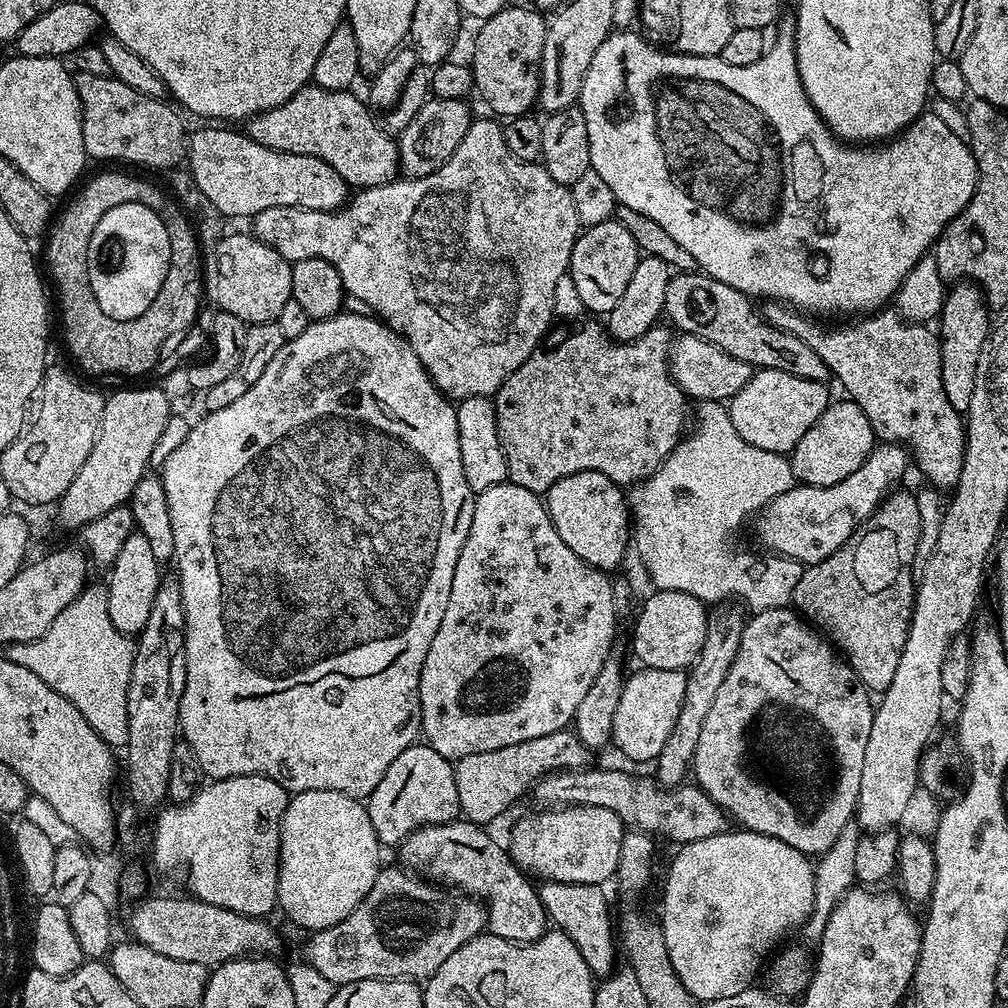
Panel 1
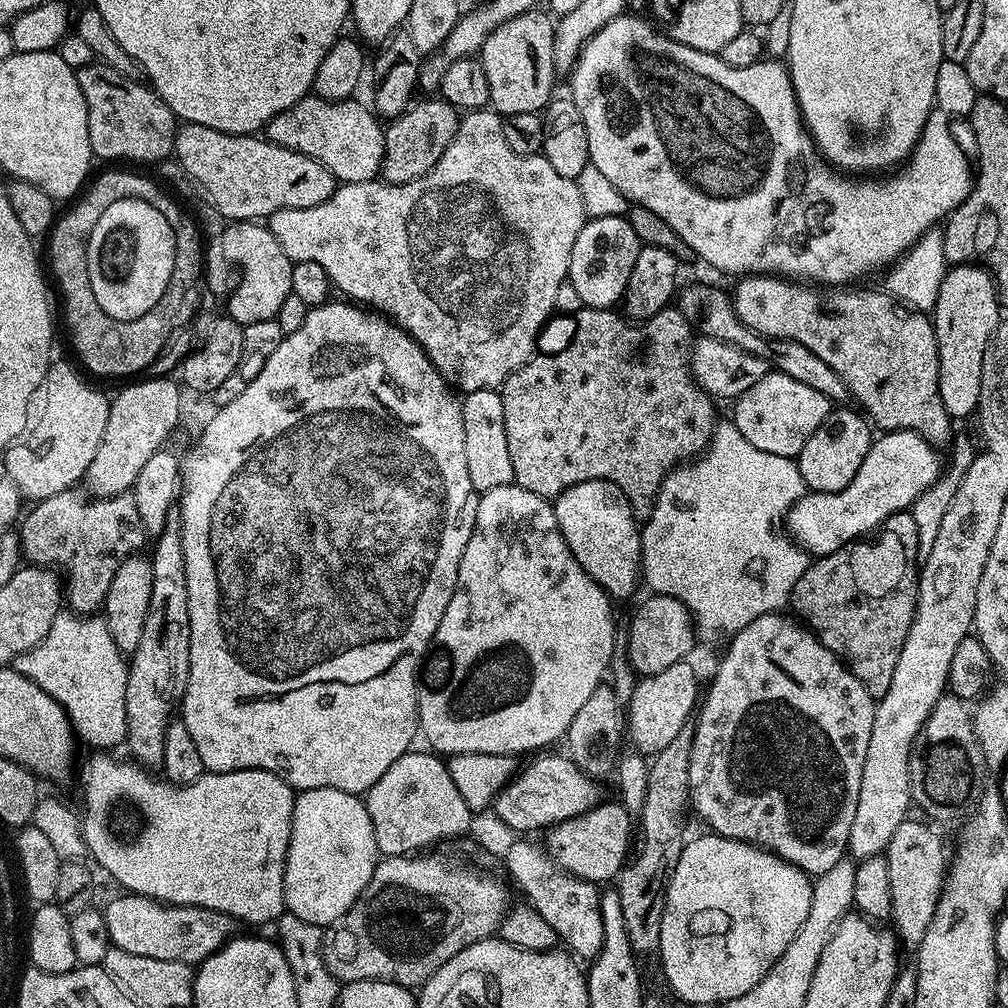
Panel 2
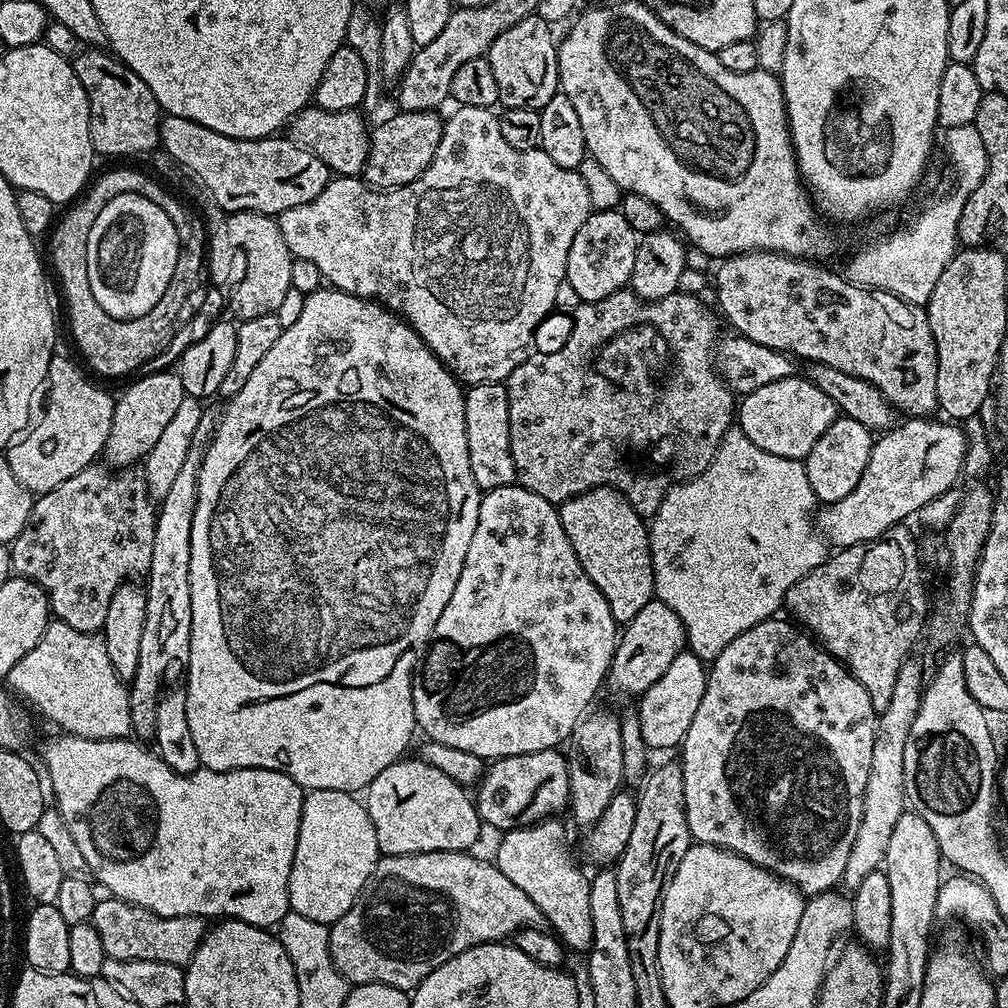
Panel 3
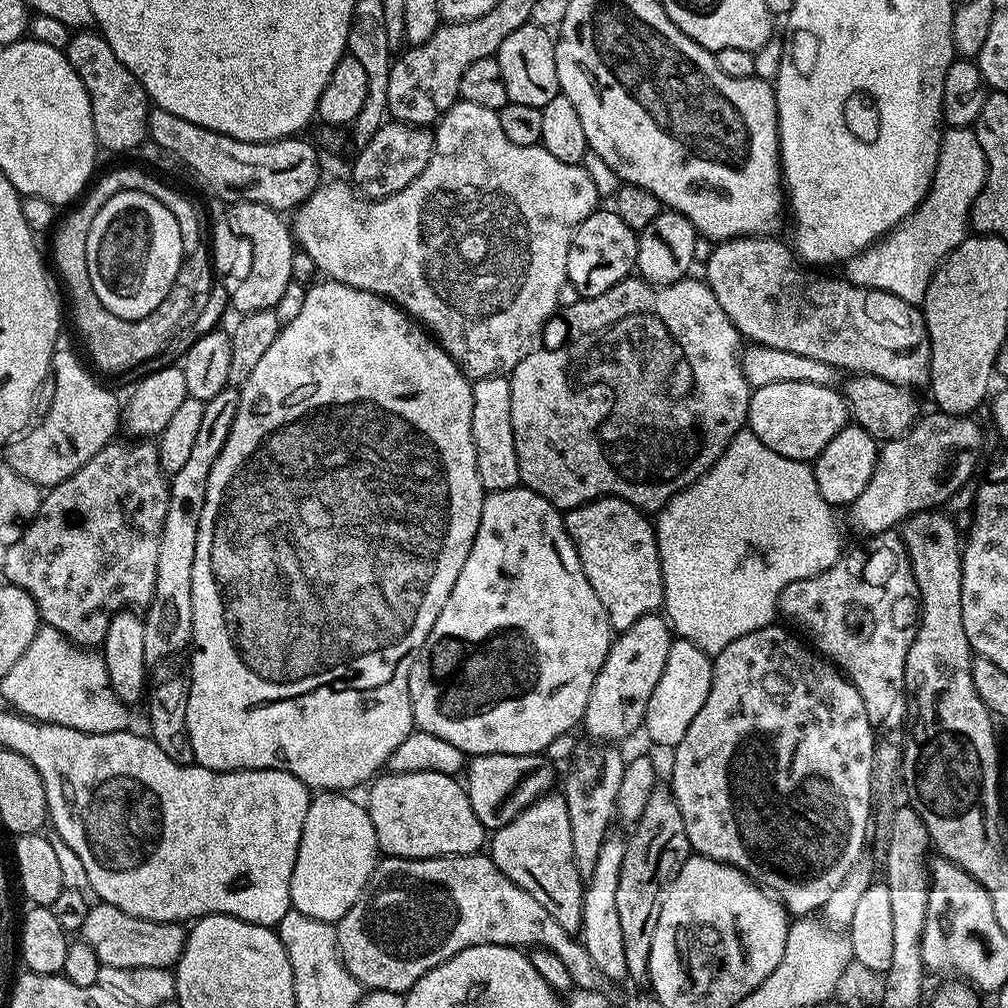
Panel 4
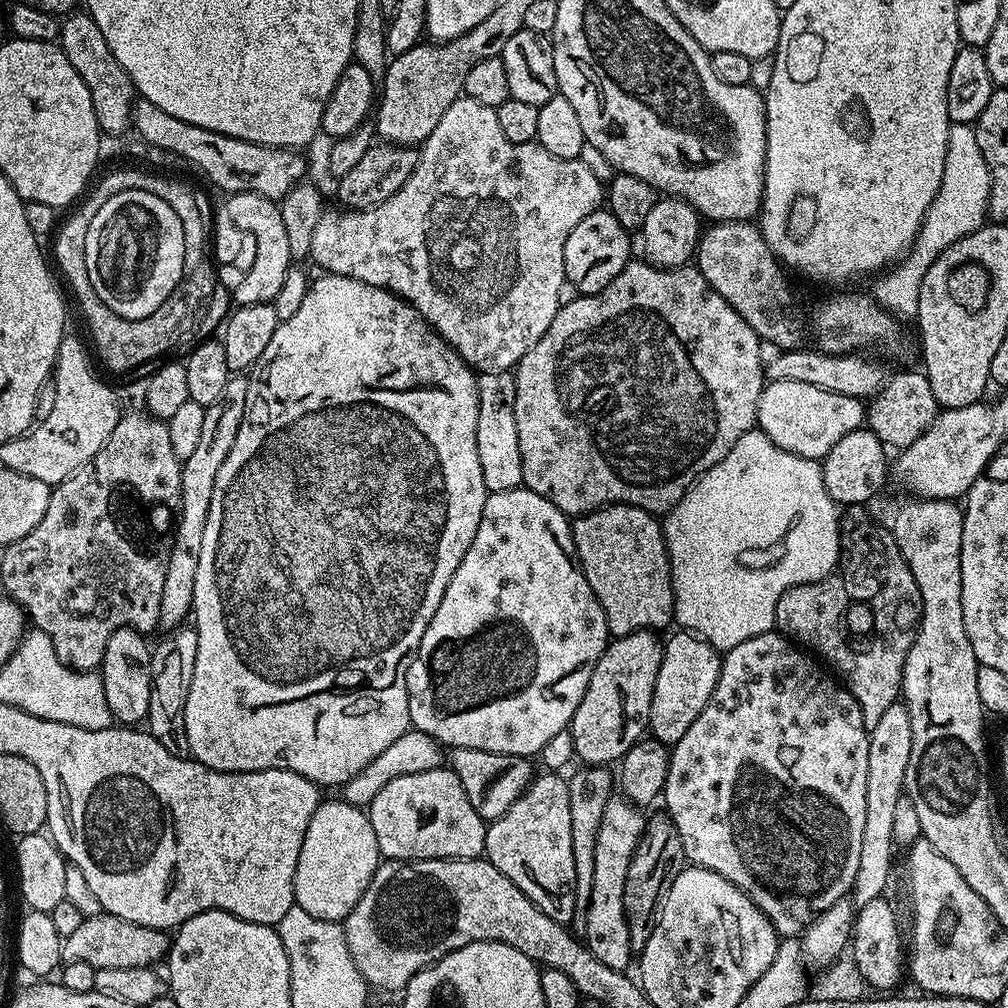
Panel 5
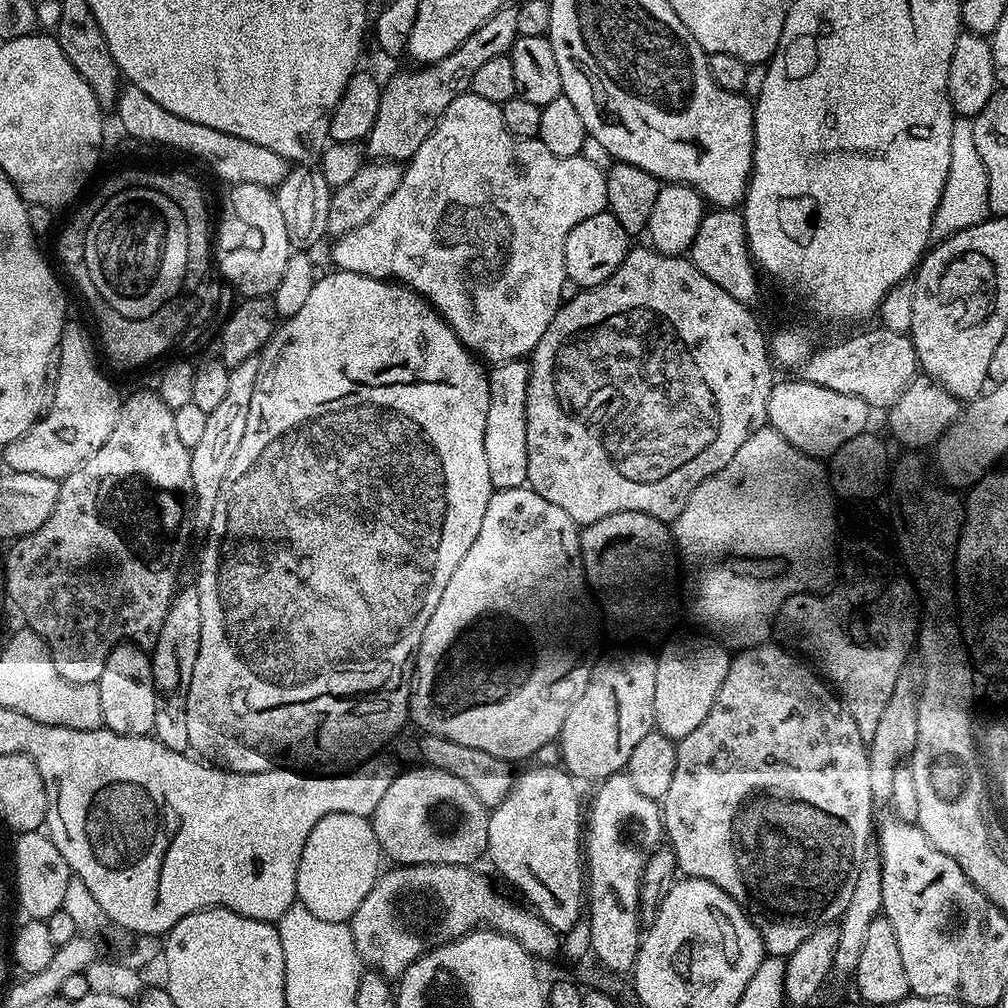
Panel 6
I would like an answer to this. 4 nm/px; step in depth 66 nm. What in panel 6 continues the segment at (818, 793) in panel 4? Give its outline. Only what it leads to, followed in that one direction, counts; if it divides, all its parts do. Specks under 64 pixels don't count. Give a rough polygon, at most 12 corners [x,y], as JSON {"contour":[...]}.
{"contour":[[737,651],[677,743],[677,869],[787,958],[874,834],[868,746],[799,655]]}

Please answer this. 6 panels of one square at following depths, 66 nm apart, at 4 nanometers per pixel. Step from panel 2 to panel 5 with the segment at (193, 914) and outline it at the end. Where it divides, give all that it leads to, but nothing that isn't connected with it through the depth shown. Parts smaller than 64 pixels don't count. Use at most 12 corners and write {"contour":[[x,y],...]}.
{"contour":[[106,911],[63,937],[67,962],[150,968],[167,957],[165,929]]}

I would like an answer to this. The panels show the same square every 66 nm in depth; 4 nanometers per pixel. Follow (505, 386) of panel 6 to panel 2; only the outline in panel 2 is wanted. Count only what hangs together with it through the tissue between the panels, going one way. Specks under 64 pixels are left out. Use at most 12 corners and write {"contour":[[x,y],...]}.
{"contour":[[463,393],[466,470],[477,494],[514,481],[502,398]]}

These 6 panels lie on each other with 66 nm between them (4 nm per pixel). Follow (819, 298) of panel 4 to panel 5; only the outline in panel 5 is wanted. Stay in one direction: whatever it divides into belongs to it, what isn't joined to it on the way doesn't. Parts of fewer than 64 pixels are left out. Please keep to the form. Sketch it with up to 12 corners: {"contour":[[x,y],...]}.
{"contour":[[709,223],[694,264],[765,345],[892,348],[901,321],[837,291],[809,316],[759,227]]}

